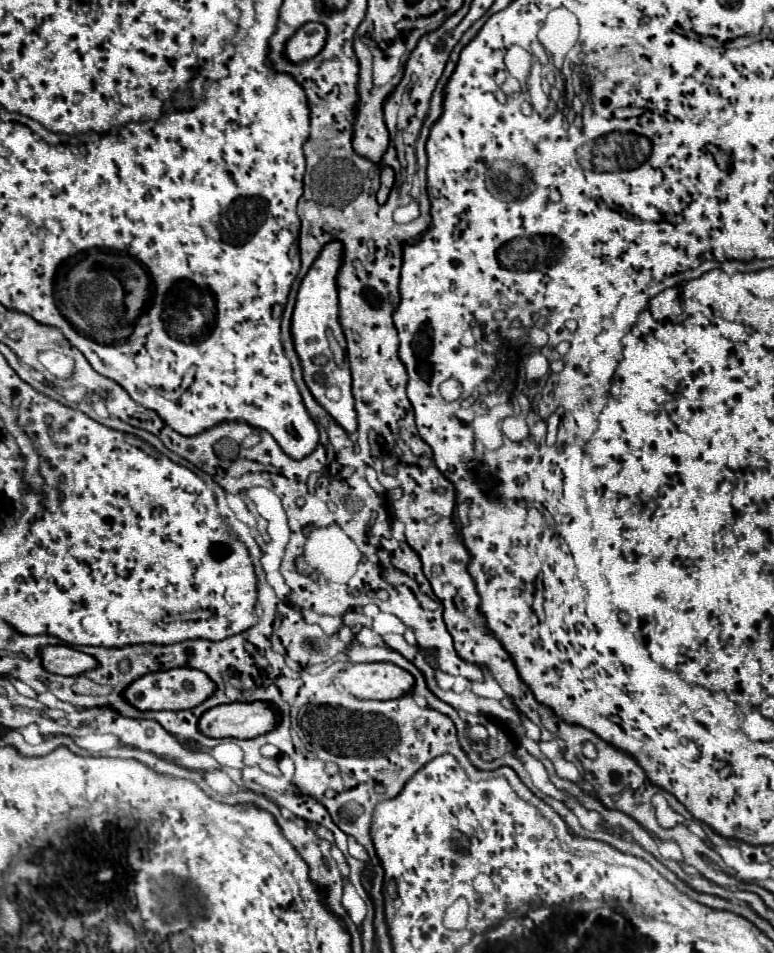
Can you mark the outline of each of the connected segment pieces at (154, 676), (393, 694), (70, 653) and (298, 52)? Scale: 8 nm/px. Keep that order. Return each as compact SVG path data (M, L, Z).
M170 668L164 672L150 672L134 680L124 696L138 710L188 710L208 700L212 692L216 692L216 684L212 684L204 672L196 672L194 668Z
M390 662L352 664L338 674L338 682L356 698L396 700L412 690L414 676Z
M58 644L42 648L42 664L52 674L62 676L78 676L92 668L96 668L96 658L88 656L76 648Z
M308 22L296 30L292 40L288 40L286 56L292 62L304 62L304 60L316 56L316 52L320 52L320 48L324 48L326 38L328 38L328 30L324 28L324 24Z

